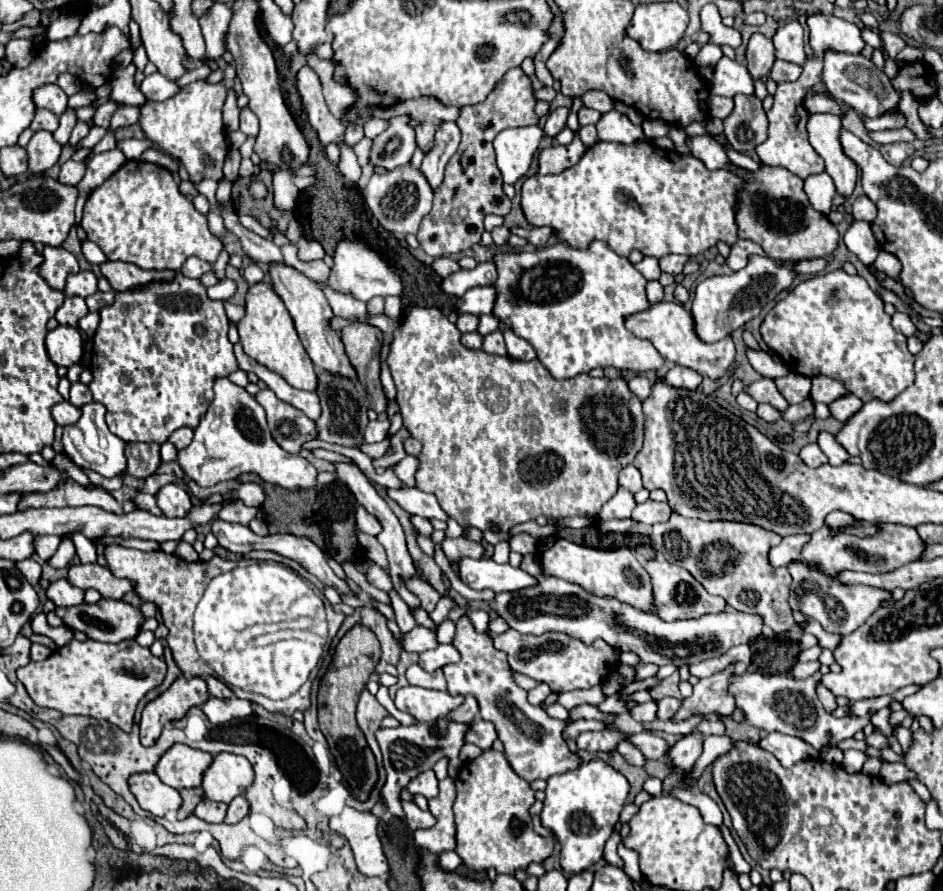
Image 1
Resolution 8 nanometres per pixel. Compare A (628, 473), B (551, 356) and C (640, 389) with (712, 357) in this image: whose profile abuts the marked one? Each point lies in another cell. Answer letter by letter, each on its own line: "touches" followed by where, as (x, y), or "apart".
A: apart
B: touches (641, 337)
C: apart

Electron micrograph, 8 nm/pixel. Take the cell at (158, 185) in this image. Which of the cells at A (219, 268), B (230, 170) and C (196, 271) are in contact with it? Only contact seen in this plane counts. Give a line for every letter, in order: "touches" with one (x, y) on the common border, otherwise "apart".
A: touches (218, 255)
B: apart
C: touches (197, 257)

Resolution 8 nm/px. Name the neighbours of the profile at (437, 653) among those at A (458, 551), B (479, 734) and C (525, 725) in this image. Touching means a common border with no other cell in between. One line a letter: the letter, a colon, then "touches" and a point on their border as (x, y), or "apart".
A: apart
B: apart
C: touches (456, 652)

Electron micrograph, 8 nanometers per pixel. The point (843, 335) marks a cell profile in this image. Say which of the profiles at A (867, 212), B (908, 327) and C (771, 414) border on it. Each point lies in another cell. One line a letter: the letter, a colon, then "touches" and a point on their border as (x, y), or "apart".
A: apart
B: touches (896, 329)
C: apart

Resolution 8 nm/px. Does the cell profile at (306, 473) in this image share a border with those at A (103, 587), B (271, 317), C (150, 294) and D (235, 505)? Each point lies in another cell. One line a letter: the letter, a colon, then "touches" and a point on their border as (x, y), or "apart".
A: apart
B: apart
C: touches (212, 400)
D: apart

